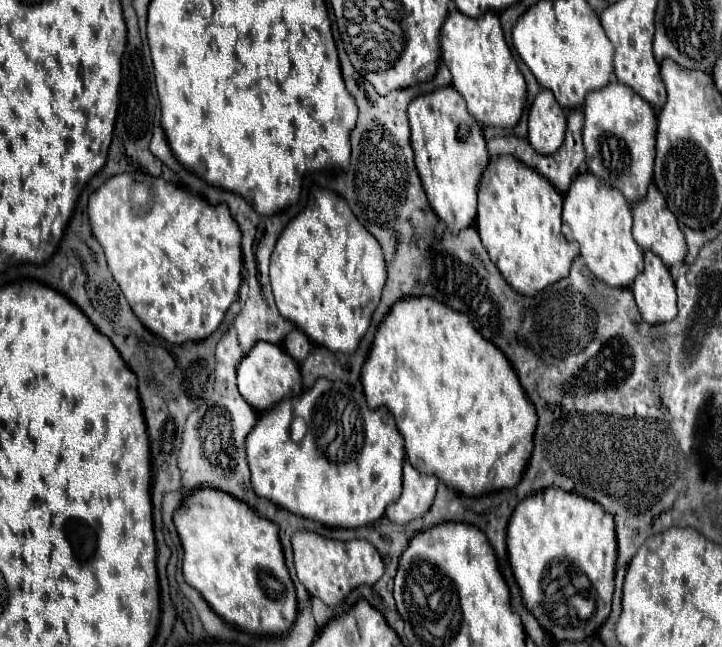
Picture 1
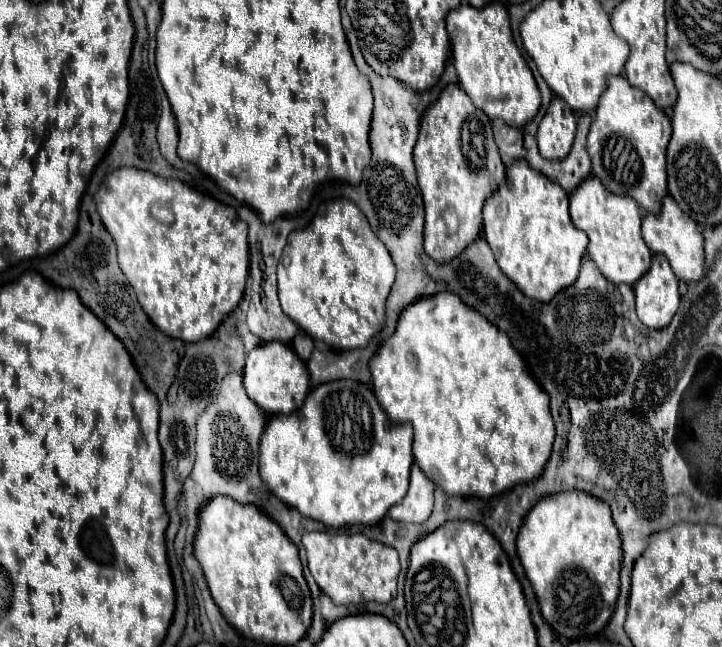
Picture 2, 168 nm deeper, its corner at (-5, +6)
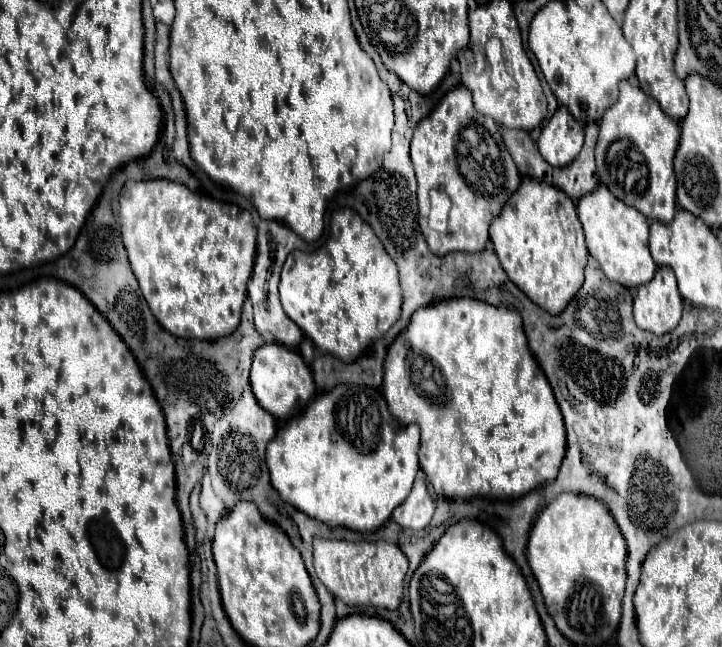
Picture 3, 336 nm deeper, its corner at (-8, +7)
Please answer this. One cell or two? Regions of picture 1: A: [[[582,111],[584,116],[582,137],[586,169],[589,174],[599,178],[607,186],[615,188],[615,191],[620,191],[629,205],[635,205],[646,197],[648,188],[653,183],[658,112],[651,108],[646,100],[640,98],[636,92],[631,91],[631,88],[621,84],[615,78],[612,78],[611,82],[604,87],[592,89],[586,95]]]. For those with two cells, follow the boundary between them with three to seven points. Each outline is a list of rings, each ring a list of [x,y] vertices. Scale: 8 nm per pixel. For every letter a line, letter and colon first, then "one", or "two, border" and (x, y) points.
A: one

